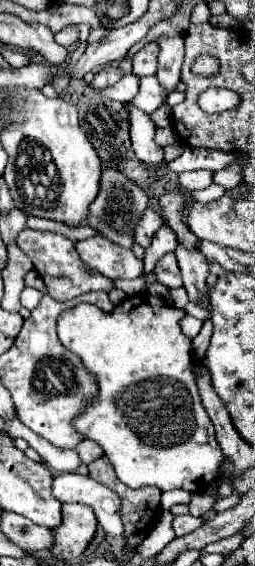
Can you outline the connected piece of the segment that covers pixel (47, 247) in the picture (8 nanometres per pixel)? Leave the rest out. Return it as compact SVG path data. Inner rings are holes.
M24 228L18 238L16 238L18 246L22 252L26 252L32 262L34 262L34 270L38 272L38 276L44 280L46 284L46 290L48 294L58 300L58 302L66 302L66 300L72 300L80 294L86 294L86 292L92 292L92 290L104 290L104 292L110 292L114 286L112 286L112 280L102 276L100 272L88 268L76 248L74 248L74 242L70 238L66 238L64 234L58 234L58 232L48 232L48 230L32 230L32 228Z

